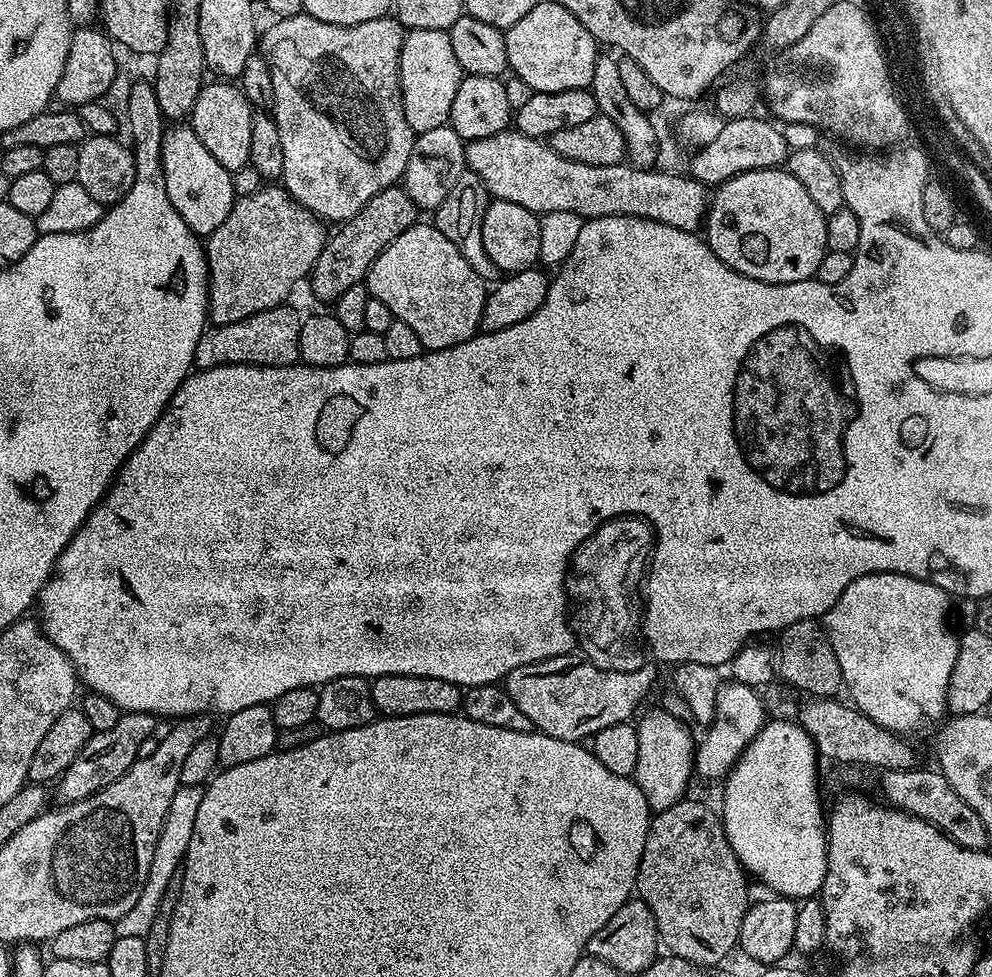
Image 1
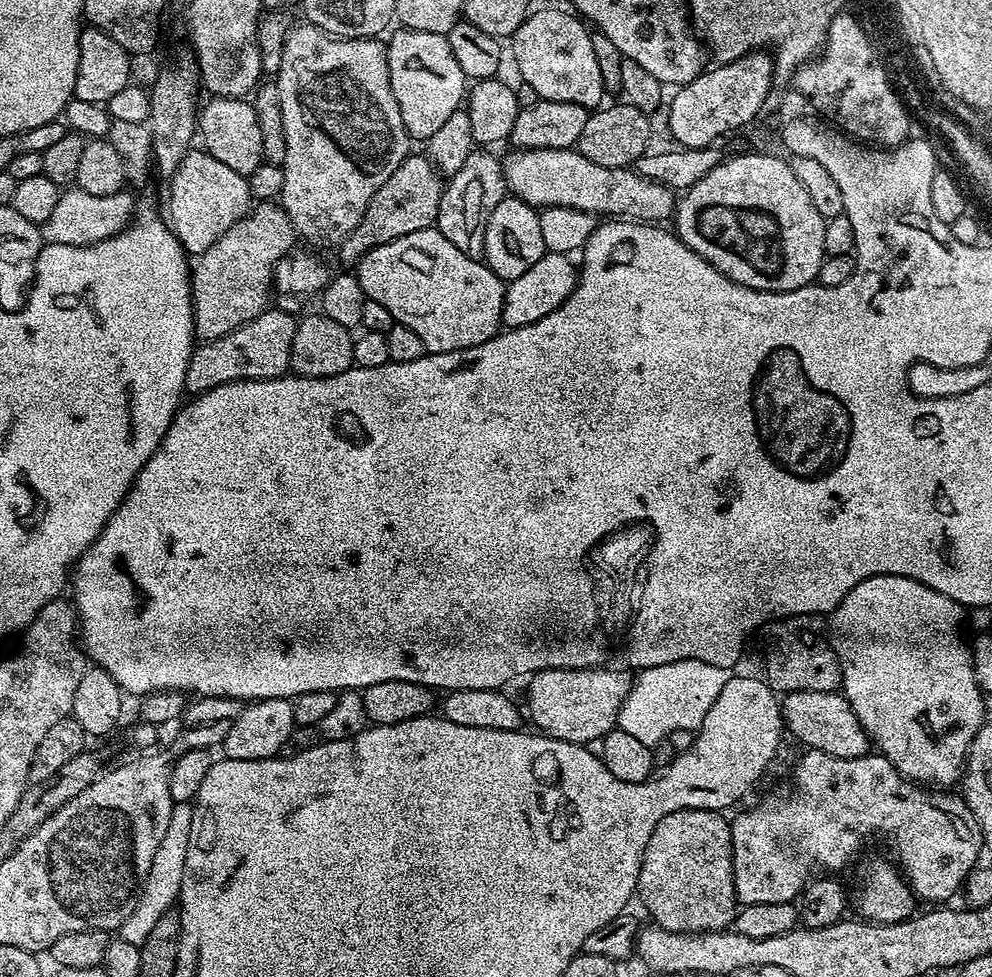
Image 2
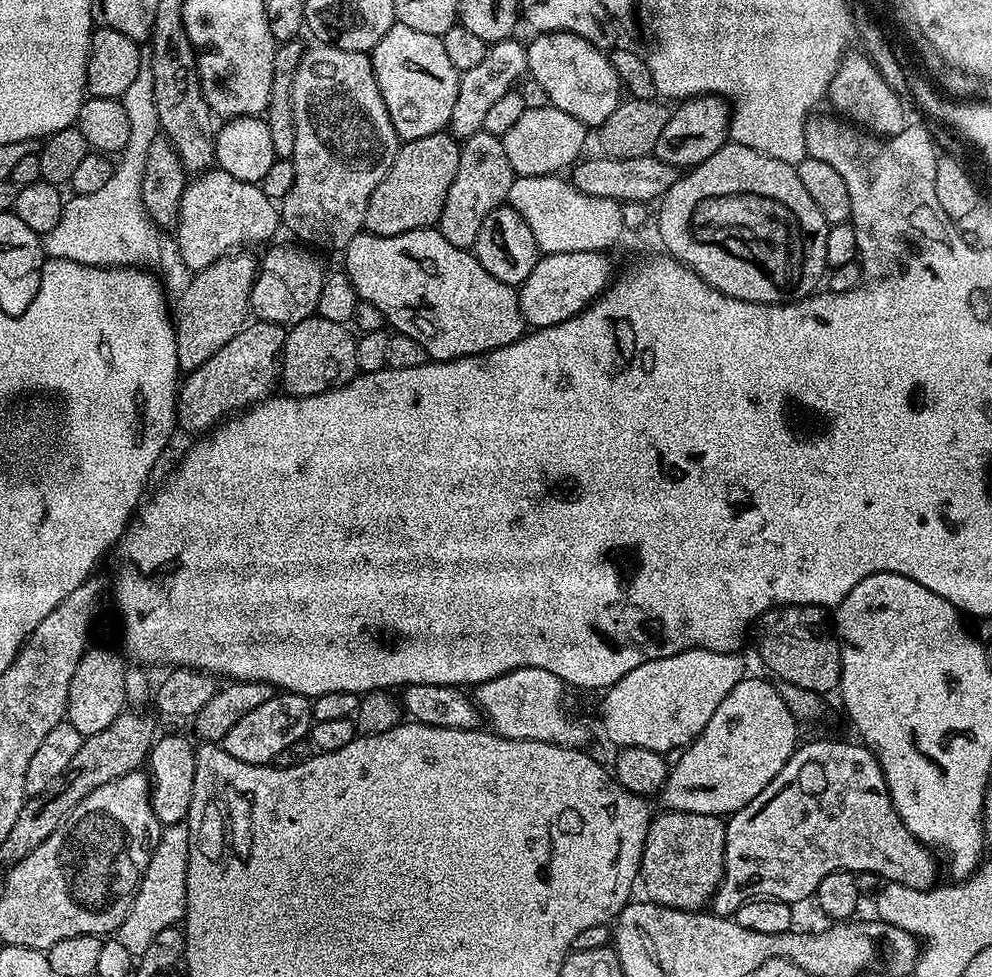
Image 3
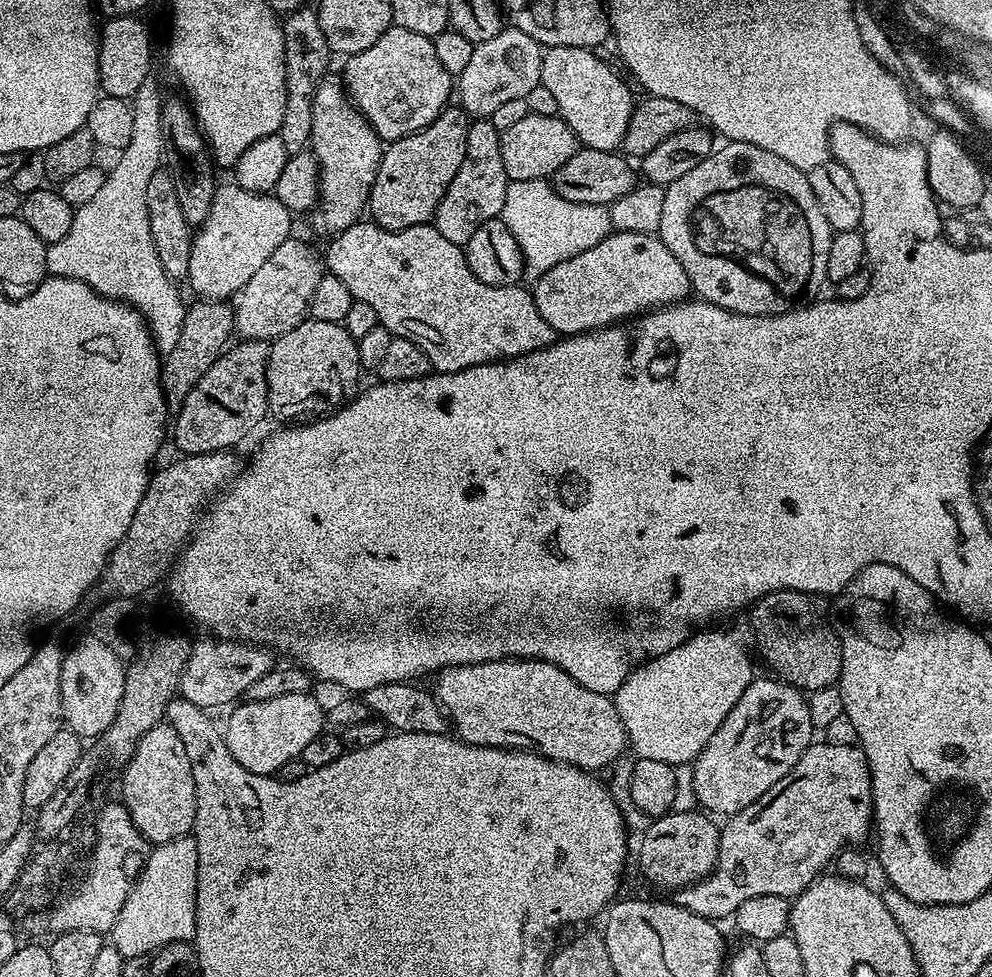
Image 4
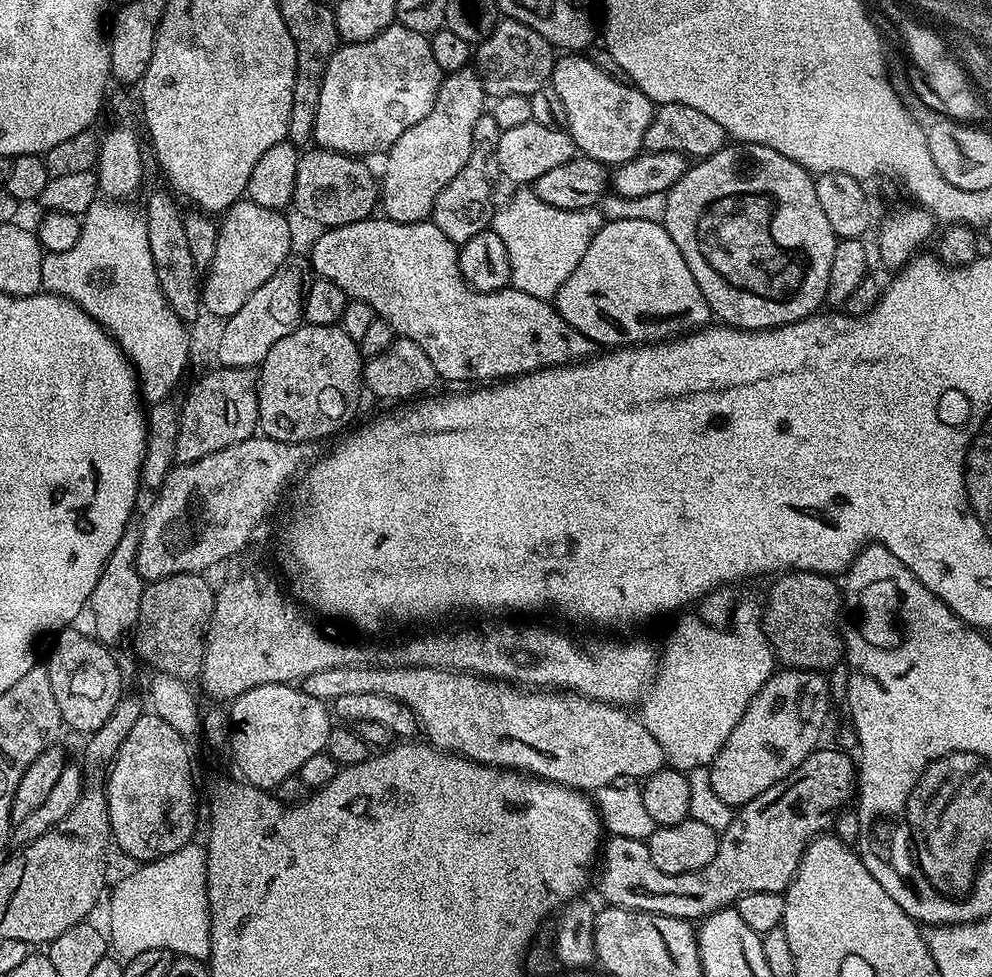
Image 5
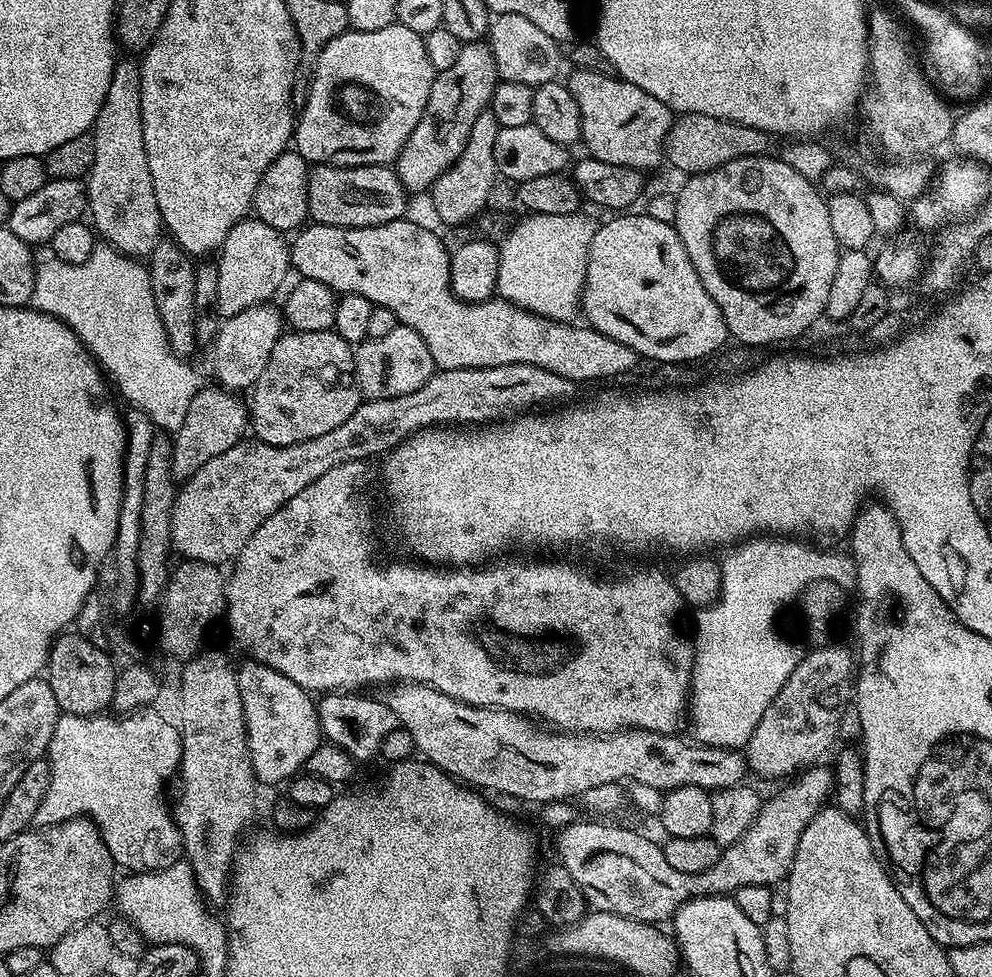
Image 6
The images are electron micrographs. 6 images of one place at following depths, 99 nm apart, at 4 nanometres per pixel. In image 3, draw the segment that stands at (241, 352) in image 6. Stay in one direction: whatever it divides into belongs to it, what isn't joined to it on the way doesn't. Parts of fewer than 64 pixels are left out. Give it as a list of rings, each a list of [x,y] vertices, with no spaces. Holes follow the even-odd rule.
[[[293,245],[274,246],[259,261],[249,296],[251,313],[259,320],[291,326],[315,313],[326,272],[325,269],[322,270],[315,253],[305,247]]]

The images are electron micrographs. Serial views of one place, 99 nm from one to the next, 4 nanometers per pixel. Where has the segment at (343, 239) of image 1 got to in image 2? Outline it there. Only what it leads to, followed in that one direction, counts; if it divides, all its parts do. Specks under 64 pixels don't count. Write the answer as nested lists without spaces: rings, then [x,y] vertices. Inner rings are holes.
[[[409,154],[398,166],[398,170],[394,170],[394,174],[390,174],[390,178],[382,182],[378,194],[370,198],[370,206],[366,206],[362,222],[358,222],[358,226],[354,226],[354,230],[350,230],[350,234],[338,246],[341,262],[352,266],[359,265],[360,258],[380,244],[433,227],[440,205],[440,195],[443,193],[441,173],[429,162],[427,155]]]

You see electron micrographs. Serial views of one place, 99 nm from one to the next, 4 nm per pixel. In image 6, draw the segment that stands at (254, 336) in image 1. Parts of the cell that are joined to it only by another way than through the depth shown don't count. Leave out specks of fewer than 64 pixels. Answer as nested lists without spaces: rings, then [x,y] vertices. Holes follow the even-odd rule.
[[[221,386],[201,387],[200,392],[190,402],[190,411],[182,426],[171,437],[172,442],[172,474],[177,481],[189,480],[210,458],[218,458],[218,454],[226,454],[230,446],[241,443],[245,439],[246,429],[250,424],[250,408],[235,391],[228,391]]]

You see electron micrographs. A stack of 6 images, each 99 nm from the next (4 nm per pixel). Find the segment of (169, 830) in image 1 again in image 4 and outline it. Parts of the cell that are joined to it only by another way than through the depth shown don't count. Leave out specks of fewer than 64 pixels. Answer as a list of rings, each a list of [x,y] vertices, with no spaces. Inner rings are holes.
[[[195,835],[157,844],[147,853],[136,883],[118,914],[110,933],[111,944],[123,956],[145,956],[167,944],[183,944],[196,934],[198,846]]]

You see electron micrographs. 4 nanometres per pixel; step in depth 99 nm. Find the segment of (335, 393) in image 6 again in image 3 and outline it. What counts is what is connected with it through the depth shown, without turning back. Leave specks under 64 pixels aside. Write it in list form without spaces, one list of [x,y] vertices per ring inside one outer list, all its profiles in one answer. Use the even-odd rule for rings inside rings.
[[[315,314],[287,329],[278,376],[283,391],[290,396],[313,396],[349,384],[358,375],[354,350],[356,336],[348,324],[330,322]]]

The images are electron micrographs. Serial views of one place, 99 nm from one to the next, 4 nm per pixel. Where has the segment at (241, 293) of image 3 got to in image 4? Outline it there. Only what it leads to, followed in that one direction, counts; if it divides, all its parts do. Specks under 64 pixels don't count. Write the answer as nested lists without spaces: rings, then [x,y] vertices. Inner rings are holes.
[[[219,299],[200,300],[193,308],[191,305],[185,311],[178,346],[174,346],[174,350],[166,354],[166,363],[160,369],[160,385],[169,413],[175,414],[182,410],[186,394],[190,394],[190,390],[198,386],[198,378],[202,378],[202,374],[206,374],[206,370],[210,370],[210,366],[214,366],[214,362],[218,362],[220,355],[229,347],[235,327],[233,309]]]

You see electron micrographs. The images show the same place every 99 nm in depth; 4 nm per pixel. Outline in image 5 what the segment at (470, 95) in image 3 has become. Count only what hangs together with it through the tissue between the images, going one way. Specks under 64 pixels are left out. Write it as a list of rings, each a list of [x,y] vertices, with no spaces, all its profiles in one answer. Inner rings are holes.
[[[501,19],[496,29],[480,41],[474,52],[474,64],[484,82],[484,91],[495,98],[506,94],[528,96],[552,78],[552,67],[558,56],[552,45],[530,26],[517,20]]]

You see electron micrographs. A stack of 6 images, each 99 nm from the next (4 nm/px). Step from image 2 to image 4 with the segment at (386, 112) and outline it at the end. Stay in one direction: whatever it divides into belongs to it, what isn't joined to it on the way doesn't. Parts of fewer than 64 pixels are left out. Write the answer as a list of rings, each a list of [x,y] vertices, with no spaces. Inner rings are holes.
[[[339,79],[321,80],[314,94],[314,126],[310,129],[312,142],[310,151],[316,158],[318,169],[318,199],[311,209],[312,224],[324,235],[324,238],[337,236],[351,224],[357,223],[368,208],[368,194],[374,186],[380,160],[384,156],[385,145],[380,135],[372,128],[372,123],[361,114],[356,105],[348,99],[348,93]]]

